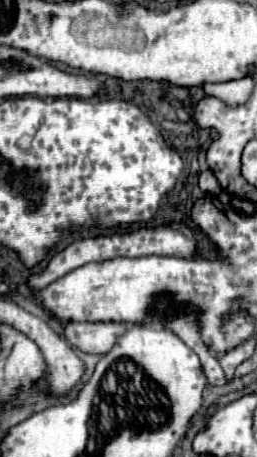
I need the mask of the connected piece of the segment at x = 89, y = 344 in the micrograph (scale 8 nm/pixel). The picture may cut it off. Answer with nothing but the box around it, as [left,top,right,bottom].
[63,322,127,354]

